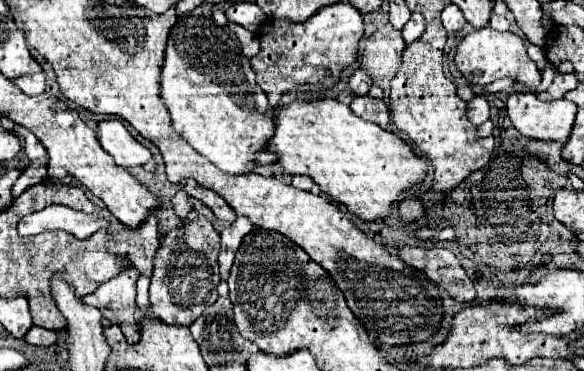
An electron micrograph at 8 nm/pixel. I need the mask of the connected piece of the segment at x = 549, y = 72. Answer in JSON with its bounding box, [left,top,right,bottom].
[535,64,557,93]

